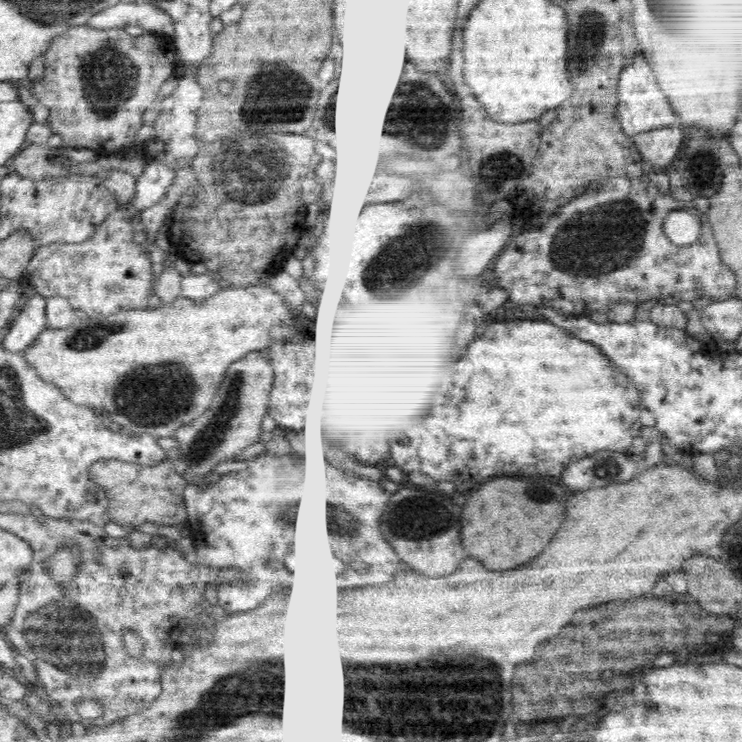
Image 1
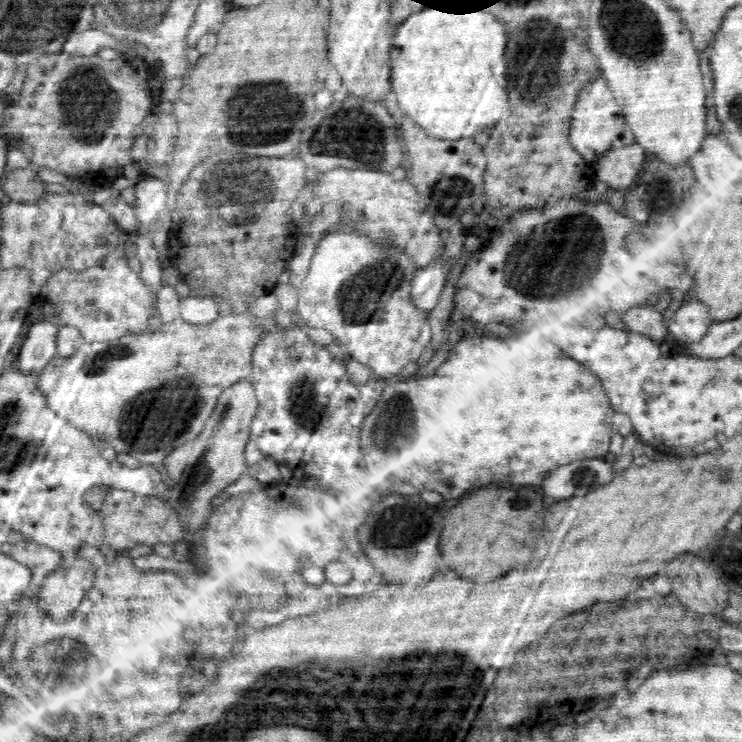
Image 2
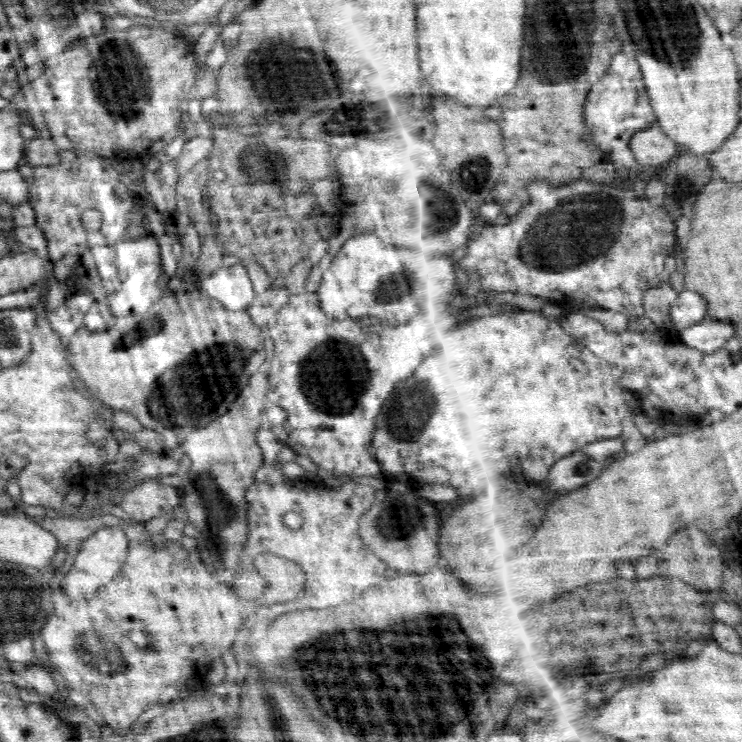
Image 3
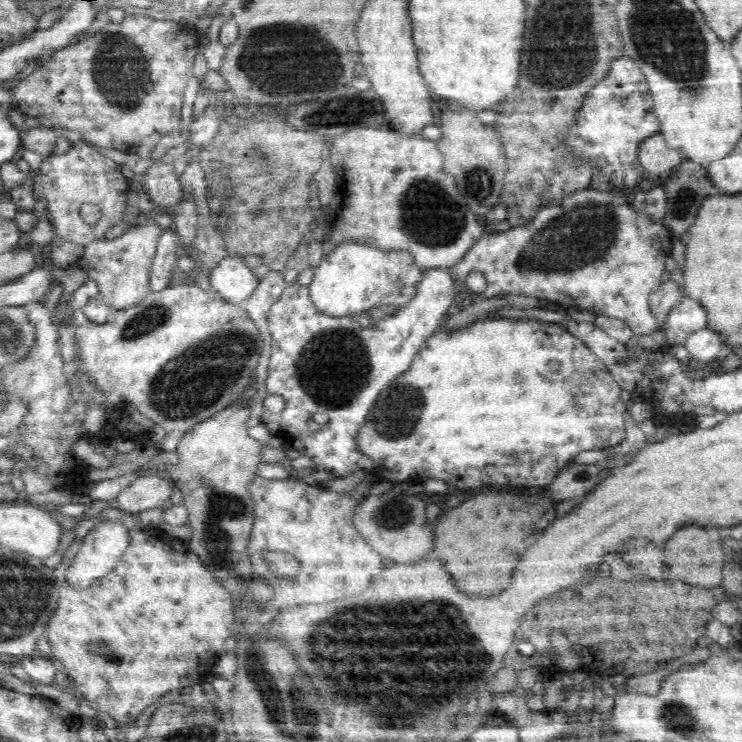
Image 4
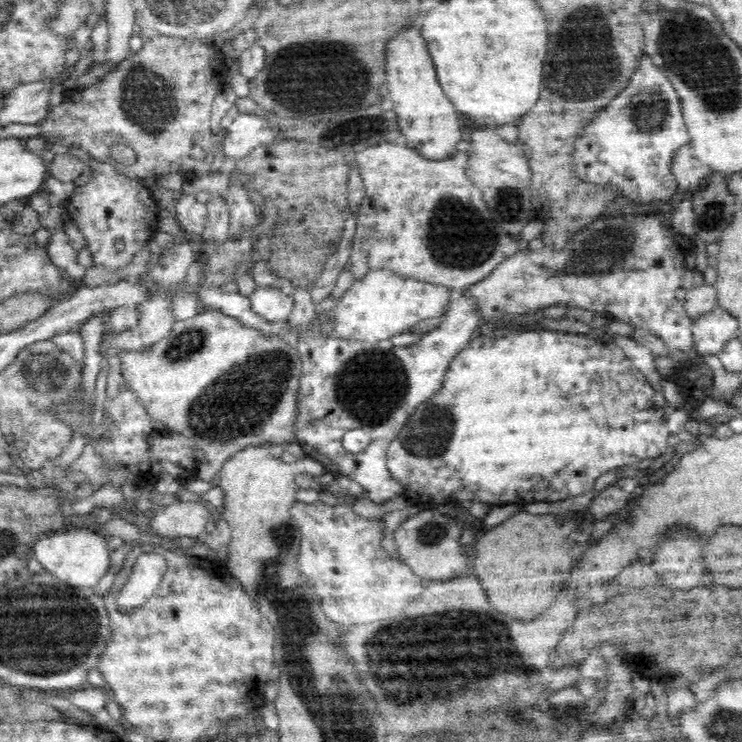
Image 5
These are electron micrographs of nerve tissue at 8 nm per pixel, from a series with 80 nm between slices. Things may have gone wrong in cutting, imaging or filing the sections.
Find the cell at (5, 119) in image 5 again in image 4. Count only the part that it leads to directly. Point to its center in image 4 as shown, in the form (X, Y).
(9, 63)

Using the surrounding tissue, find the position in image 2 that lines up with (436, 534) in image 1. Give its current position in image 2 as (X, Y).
(418, 543)

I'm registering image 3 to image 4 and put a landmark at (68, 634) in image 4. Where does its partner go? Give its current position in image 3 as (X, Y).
(70, 640)

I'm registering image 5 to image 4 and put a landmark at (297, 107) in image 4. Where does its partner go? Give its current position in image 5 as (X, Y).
(323, 130)

